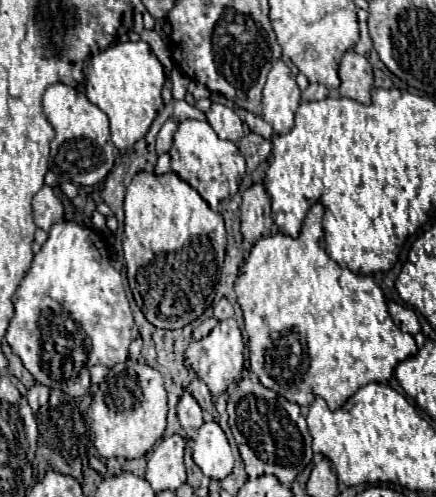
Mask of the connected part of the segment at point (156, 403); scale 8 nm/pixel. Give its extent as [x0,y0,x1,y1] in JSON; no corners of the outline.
[90,358,166,460]

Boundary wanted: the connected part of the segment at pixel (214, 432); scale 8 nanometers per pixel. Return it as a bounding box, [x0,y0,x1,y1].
[194,420,234,480]

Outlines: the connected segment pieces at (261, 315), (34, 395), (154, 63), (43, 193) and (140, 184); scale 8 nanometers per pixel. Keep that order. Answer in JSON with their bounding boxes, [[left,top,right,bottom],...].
[[236,204,418,410],[26,382,50,412],[86,40,166,150],[34,186,64,230],[124,172,226,328]]

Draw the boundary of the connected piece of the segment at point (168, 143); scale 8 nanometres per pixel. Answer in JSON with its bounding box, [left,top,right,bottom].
[156,118,178,154]

